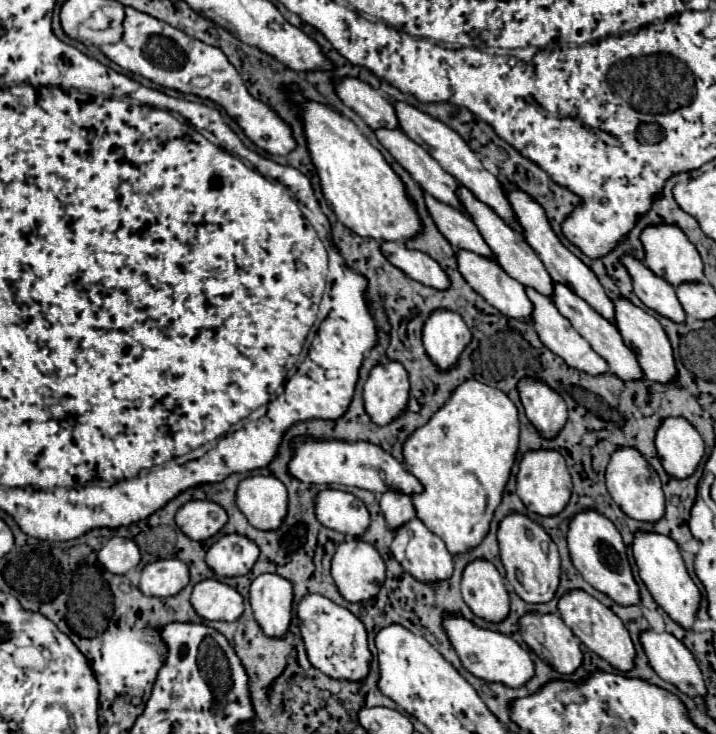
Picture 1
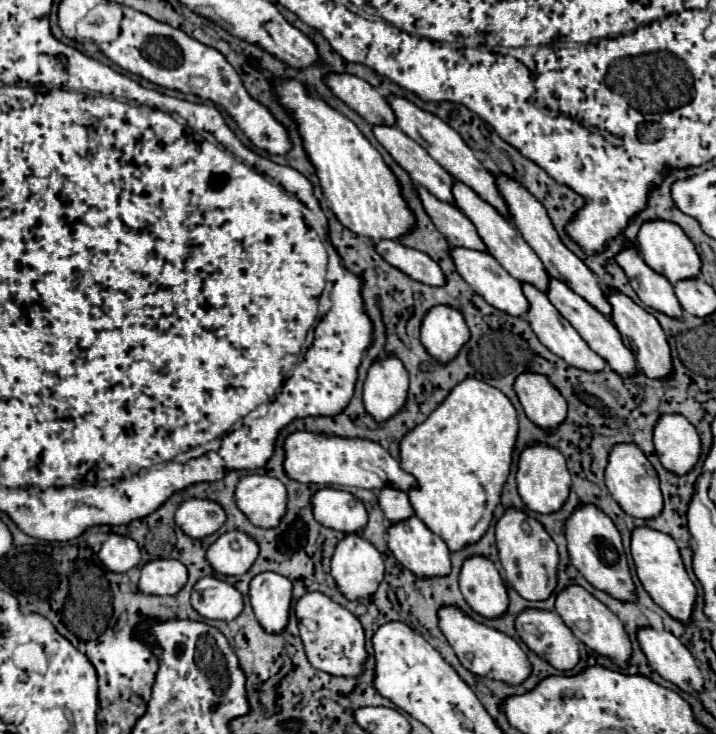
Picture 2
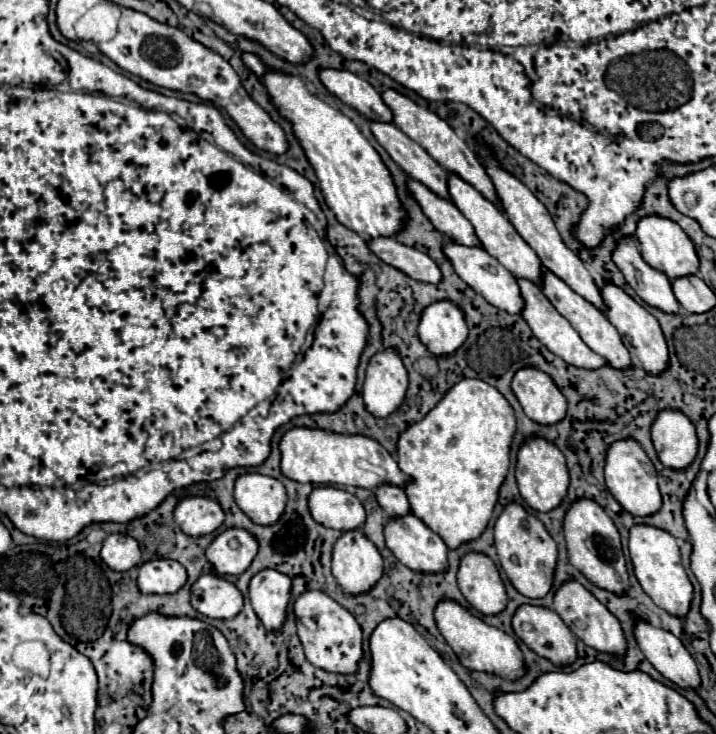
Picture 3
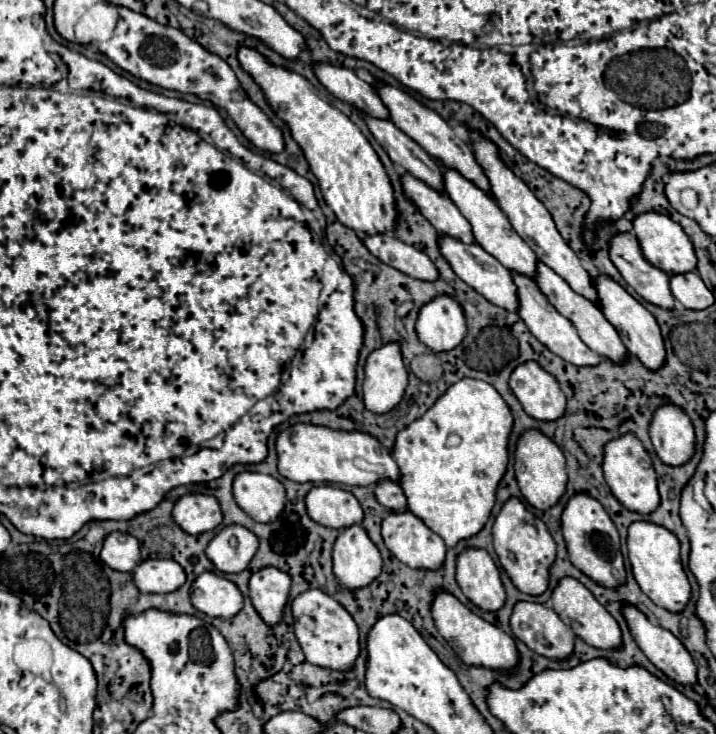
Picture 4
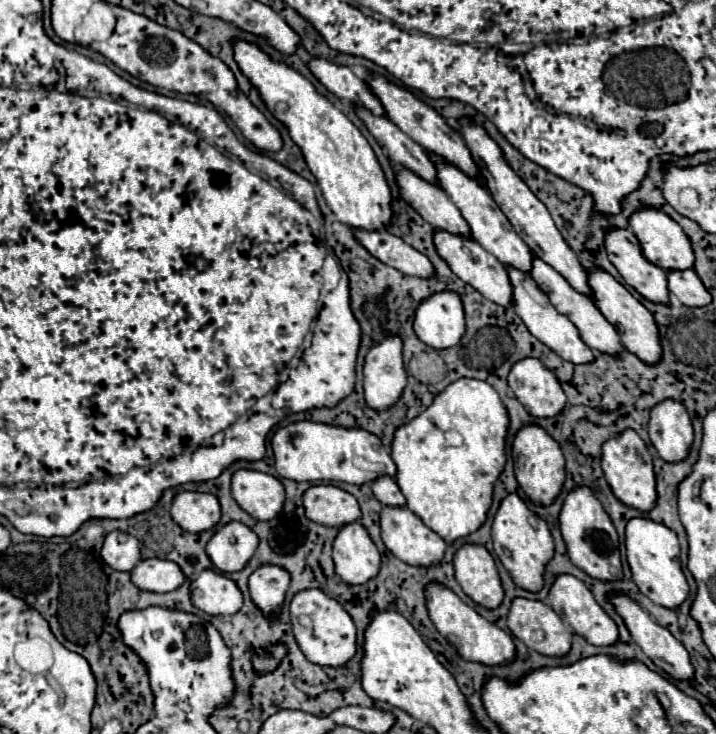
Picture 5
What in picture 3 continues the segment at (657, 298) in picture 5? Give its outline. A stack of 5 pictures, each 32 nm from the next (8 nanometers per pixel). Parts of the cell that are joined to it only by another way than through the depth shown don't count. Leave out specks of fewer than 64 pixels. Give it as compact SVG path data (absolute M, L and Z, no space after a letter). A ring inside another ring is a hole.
M636 238L620 240L612 260L622 270L628 284L642 298L642 302L662 312L680 312L680 304L672 292L672 282L662 272L644 262Z

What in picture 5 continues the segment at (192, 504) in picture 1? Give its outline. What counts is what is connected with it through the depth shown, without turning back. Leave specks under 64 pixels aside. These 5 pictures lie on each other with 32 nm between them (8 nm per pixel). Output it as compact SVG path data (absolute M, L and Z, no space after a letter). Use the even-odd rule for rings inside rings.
M180 492L170 512L174 522L192 534L210 530L220 522L220 504L214 494Z

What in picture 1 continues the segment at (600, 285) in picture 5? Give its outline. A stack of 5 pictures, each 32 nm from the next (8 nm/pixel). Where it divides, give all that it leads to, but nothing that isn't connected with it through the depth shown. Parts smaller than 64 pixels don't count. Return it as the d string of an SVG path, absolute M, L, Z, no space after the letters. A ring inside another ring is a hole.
M626 298L614 302L616 306L616 326L624 338L624 344L636 354L642 370L644 370L644 376L652 382L660 382L660 384L668 384L672 380L676 380L676 362L674 362L674 352L672 352L672 346L670 346L670 340L664 332L664 328L660 326L660 322L644 312L642 308L634 306L632 302L628 302Z

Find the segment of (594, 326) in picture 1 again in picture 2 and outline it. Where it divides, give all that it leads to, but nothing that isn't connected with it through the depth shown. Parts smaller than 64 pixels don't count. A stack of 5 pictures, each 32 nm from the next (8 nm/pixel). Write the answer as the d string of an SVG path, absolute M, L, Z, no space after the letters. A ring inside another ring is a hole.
M550 278L548 298L550 298L550 302L556 306L556 310L558 310L558 312L576 328L576 332L588 342L588 346L590 346L596 354L600 354L616 374L620 374L620 376L624 376L624 378L636 376L636 372L638 372L636 358L634 358L632 352L622 344L620 332L616 330L616 326L614 326L604 314L600 314L600 312L598 312L594 306L590 306L584 298L580 298L576 292L572 292L564 282L554 280L554 278Z

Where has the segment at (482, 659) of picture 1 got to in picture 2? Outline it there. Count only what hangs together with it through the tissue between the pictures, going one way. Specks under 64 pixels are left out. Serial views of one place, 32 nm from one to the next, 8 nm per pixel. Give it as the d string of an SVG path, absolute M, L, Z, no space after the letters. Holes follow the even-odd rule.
M454 606L442 608L438 612L438 618L440 618L442 634L446 636L446 640L454 648L462 666L466 670L470 670L472 674L492 678L492 680L502 680L502 682L512 684L512 686L522 684L532 674L532 666L528 662L528 656L518 646L518 642L514 638L510 638L510 636L506 636L494 628L488 628L484 624L474 622L472 618L468 618L462 610L458 610Z

